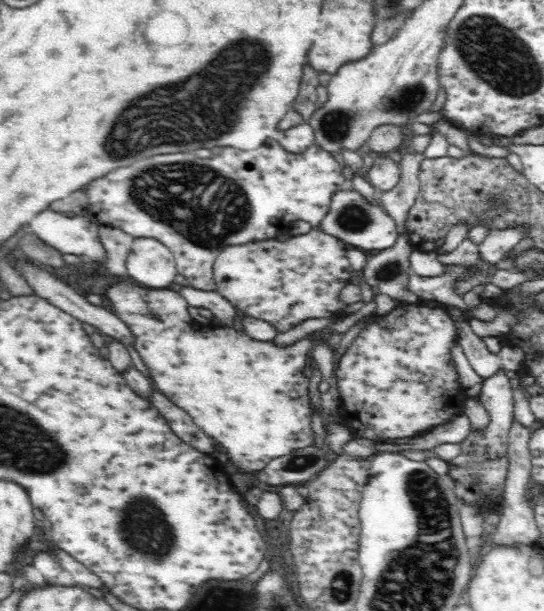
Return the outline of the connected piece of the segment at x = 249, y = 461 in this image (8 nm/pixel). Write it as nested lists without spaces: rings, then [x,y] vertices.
[[[120,280],[106,290],[106,298],[114,314],[126,324],[133,336],[133,347],[147,366],[149,378],[155,388],[176,406],[184,408],[198,428],[204,430],[210,438],[216,438],[226,448],[228,460],[235,472],[262,472],[268,464],[279,456],[286,456],[292,450],[298,450],[314,444],[312,431],[312,407],[308,399],[308,378],[304,370],[308,366],[310,350],[316,338],[325,334],[346,333],[359,320],[374,313],[375,303],[366,304],[360,312],[350,314],[343,319],[335,319],[325,330],[314,333],[298,341],[294,347],[279,349],[273,342],[260,342],[250,335],[240,335],[234,328],[200,328],[188,316],[187,300],[174,290],[144,290],[132,280]]]

